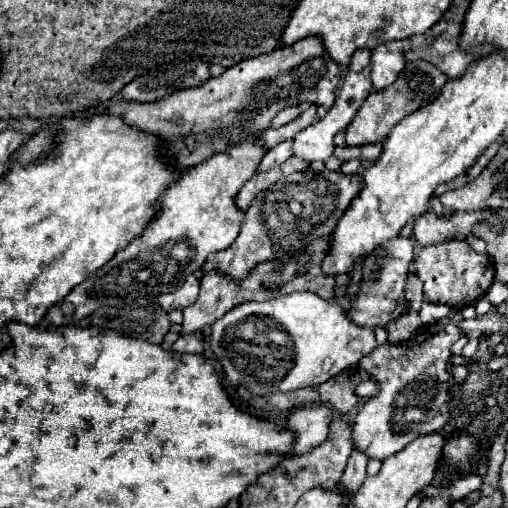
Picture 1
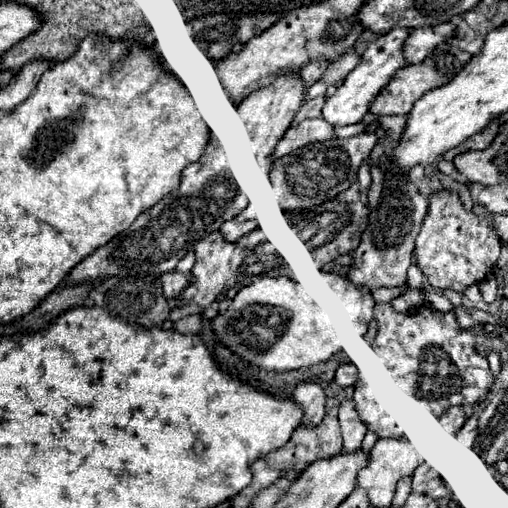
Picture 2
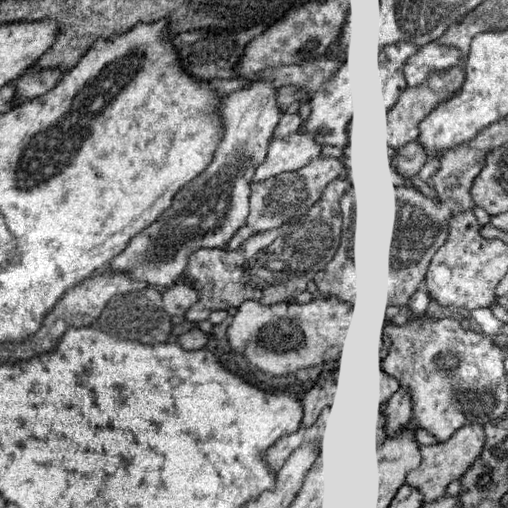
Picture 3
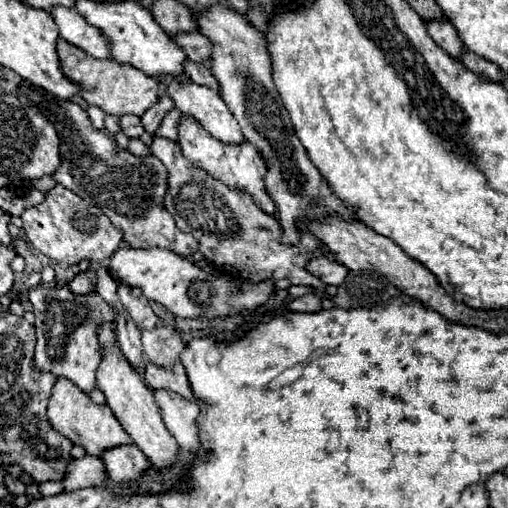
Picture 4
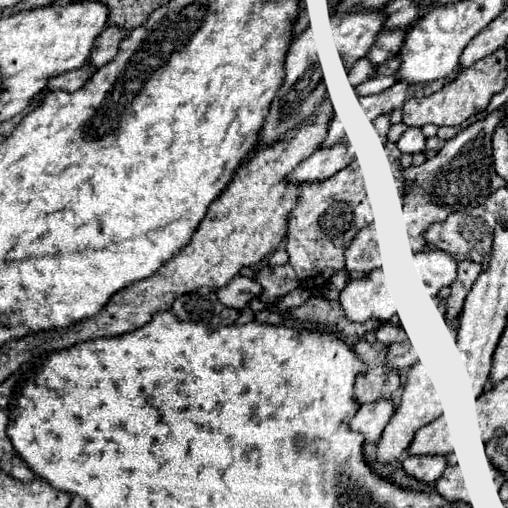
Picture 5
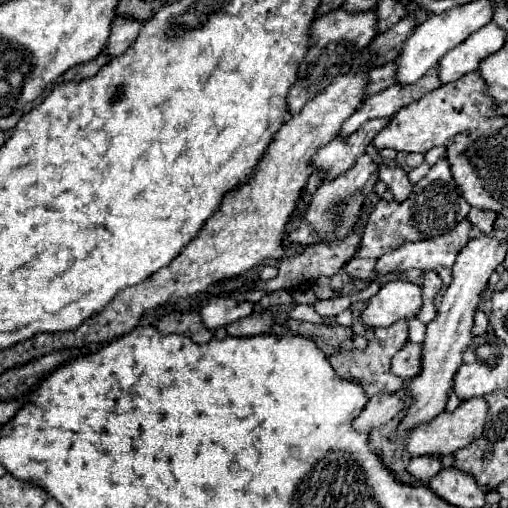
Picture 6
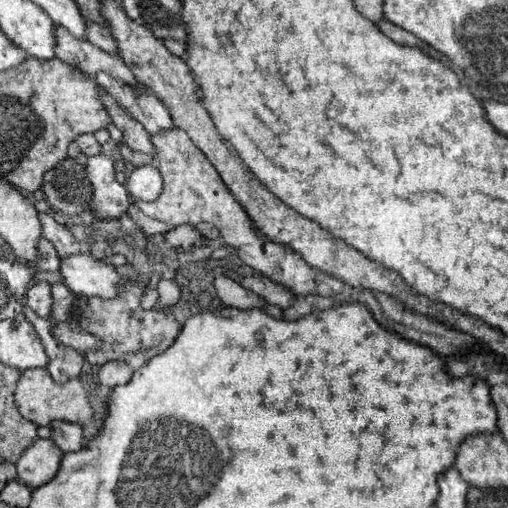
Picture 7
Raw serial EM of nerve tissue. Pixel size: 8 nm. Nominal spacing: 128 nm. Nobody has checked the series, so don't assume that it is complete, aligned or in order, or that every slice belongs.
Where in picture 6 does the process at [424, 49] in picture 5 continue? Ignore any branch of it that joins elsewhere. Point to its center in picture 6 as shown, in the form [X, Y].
[438, 34]

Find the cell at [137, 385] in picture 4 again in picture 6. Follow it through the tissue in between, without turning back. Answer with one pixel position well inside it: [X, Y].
[448, 337]

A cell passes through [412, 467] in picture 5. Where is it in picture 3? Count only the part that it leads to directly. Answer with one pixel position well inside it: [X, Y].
[407, 502]

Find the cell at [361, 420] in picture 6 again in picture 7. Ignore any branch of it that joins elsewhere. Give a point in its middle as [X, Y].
[110, 374]

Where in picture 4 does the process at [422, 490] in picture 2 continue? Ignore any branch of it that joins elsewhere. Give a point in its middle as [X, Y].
[5, 418]

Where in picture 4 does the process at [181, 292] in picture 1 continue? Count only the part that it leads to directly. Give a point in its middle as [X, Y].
[328, 270]

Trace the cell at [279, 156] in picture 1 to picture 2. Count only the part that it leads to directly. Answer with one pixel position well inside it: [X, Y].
[313, 109]

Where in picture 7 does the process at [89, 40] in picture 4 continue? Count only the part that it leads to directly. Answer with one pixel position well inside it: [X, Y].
[26, 27]

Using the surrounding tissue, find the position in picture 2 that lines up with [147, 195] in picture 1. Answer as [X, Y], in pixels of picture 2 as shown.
[137, 175]

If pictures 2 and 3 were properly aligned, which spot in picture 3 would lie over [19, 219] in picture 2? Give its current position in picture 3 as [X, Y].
[5, 240]

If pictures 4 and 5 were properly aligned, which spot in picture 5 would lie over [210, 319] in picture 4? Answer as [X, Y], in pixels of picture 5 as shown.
[331, 338]

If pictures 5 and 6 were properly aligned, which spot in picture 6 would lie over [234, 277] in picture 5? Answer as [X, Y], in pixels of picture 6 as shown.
[205, 292]

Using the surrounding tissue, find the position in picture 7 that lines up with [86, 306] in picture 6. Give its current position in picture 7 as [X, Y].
[421, 286]

